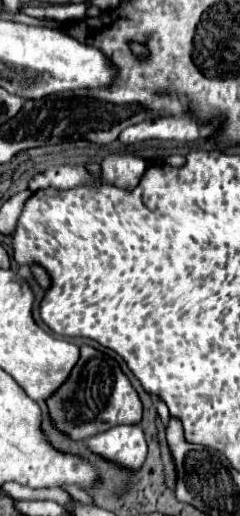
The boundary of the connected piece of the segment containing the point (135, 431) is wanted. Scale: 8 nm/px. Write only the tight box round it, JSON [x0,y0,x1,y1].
[88,425,146,471]

